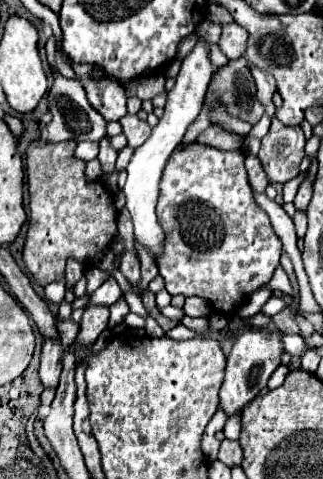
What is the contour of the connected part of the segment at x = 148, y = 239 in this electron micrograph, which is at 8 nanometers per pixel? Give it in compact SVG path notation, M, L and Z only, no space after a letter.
M198 41L194 51L184 57L174 89L168 91L168 103L164 107L164 115L160 117L158 125L152 129L150 137L134 151L134 155L128 163L128 169L126 169L128 179L124 185L124 193L126 193L126 207L134 221L134 235L142 245L146 245L152 251L154 257L162 251L162 241L164 241L162 227L158 225L158 219L156 219L156 201L158 201L158 193L160 193L162 169L166 167L166 161L170 159L172 151L180 145L188 125L198 117L198 113L204 105L210 77L212 77L212 63L208 59L208 49L202 41Z

